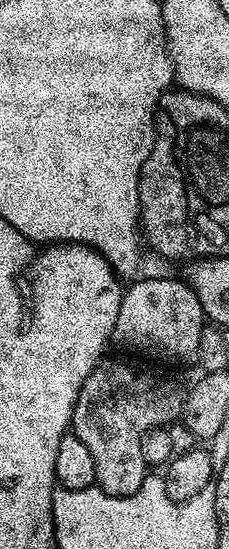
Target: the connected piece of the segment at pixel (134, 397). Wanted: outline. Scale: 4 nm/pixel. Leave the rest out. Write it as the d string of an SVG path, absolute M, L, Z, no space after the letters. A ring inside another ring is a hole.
M120 361L101 363L82 383L78 403L72 412L71 432L86 443L94 458L96 485L111 497L129 497L142 487L146 466L142 455L143 427L167 427L177 420L182 393L172 385L139 373Z

